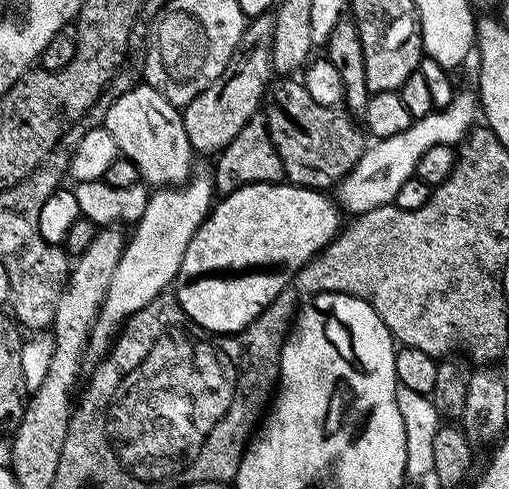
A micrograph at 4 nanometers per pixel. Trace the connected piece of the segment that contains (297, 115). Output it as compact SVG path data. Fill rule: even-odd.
M286 79L283 85L269 90L264 98L264 116L284 163L285 180L305 189L326 191L354 170L356 163L368 148L368 137L354 126L355 118L345 108L320 107L308 95L305 84Z

